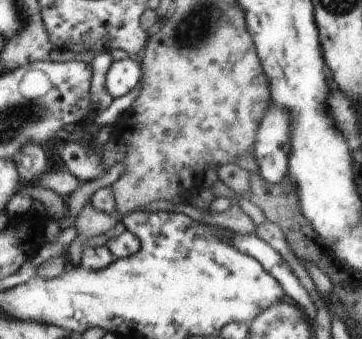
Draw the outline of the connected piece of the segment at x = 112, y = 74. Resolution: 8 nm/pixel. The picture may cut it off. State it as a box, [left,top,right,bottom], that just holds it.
[106,59,143,99]

